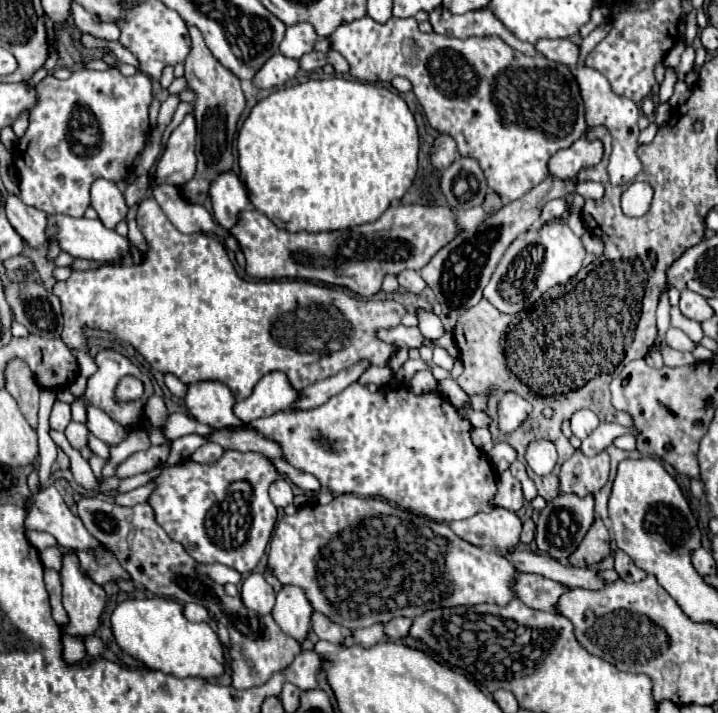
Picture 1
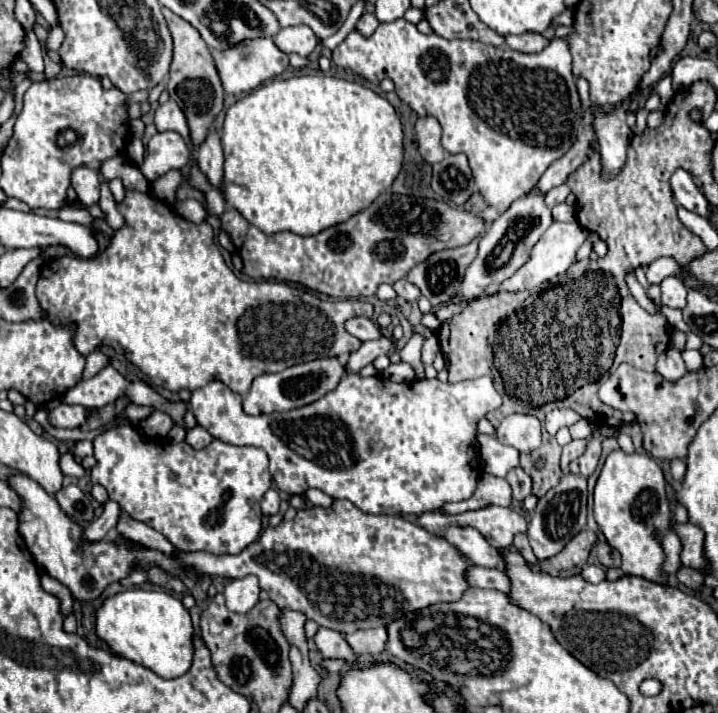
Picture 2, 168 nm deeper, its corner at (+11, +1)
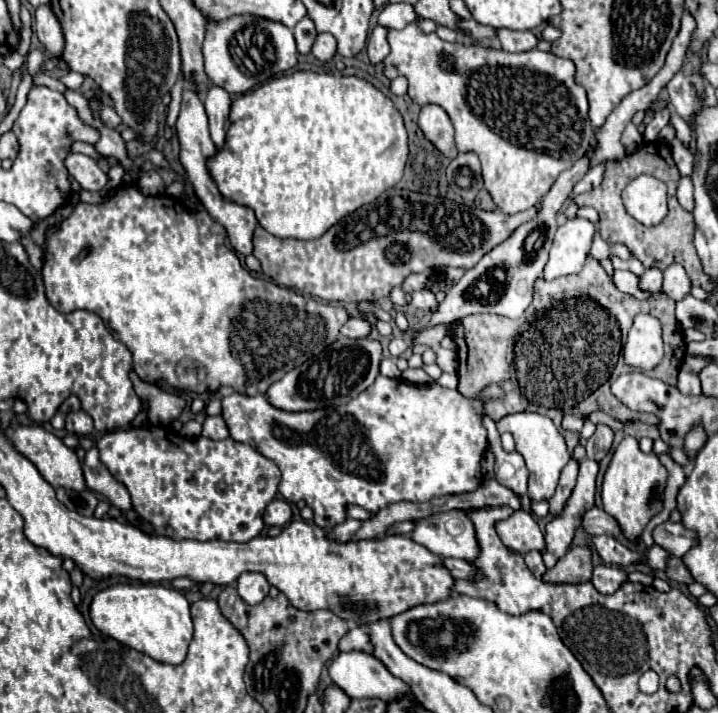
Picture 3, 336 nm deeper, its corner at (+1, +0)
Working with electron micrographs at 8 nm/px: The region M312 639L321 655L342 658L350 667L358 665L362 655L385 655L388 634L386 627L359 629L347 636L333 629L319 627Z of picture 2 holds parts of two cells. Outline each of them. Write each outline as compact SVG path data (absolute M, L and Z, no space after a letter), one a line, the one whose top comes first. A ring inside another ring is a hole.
M319 627L312 639L324 657L342 658L346 661L347 667L358 665L360 657L356 656L353 649L350 649L344 634L333 629Z
M375 627L359 629L355 633L345 636L350 649L353 649L356 656L363 658L362 655L385 655L388 641L386 627Z

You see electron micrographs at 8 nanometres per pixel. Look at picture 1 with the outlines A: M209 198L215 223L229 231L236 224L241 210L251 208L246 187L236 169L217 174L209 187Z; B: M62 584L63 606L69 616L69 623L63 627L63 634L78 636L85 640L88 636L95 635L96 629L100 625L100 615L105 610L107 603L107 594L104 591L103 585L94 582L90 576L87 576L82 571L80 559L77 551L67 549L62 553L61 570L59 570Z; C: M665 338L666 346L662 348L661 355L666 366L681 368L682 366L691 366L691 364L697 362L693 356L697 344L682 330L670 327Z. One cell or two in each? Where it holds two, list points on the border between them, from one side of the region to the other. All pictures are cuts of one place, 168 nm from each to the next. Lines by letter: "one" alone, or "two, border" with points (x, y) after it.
A: one
B: one
C: two, border (666, 345), (673, 349), (692, 353)

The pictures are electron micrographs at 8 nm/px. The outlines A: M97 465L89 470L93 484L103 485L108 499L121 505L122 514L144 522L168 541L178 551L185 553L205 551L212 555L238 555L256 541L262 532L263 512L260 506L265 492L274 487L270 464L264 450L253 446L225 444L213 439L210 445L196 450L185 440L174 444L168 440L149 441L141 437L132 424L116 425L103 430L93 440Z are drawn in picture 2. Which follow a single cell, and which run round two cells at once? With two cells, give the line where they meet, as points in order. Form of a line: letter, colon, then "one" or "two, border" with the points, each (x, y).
A: one

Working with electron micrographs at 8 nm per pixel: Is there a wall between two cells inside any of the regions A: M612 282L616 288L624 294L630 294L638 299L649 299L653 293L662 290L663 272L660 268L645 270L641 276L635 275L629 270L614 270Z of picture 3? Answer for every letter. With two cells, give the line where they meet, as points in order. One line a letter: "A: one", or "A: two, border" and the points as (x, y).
A: two, border (638, 277), (638, 287), (643, 291), (652, 293)

